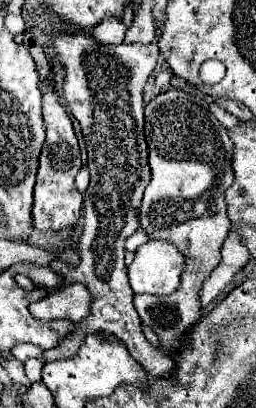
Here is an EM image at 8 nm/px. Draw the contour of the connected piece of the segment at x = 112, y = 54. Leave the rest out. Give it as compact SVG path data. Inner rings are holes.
M80 32L80 34L54 34L54 42L52 42L58 60L64 64L66 68L66 80L64 80L64 98L66 104L70 108L70 112L74 114L74 118L80 122L82 126L82 134L84 134L84 142L88 148L88 170L90 170L90 186L84 192L84 230L82 236L78 240L78 250L82 256L82 262L70 270L68 274L64 272L64 276L68 278L68 282L80 282L84 284L90 292L92 292L92 304L90 304L90 316L86 316L80 322L80 328L66 336L62 340L60 346L50 348L44 352L44 360L56 360L56 358L66 358L72 356L80 342L86 338L86 334L96 334L96 332L110 332L116 338L120 338L128 352L132 354L134 360L138 360L142 364L142 368L150 374L150 376L172 376L176 362L172 360L170 352L164 348L156 348L152 346L140 328L140 316L134 310L132 298L134 292L128 284L128 268L124 264L124 240L134 234L140 228L140 220L138 220L138 212L140 212L140 204L142 204L142 194L150 182L150 166L148 166L148 146L144 140L144 100L142 100L142 92L146 86L148 76L152 74L152 70L158 64L158 44L116 44L116 46L106 46L106 44L98 44L94 38L90 38L88 34Z

